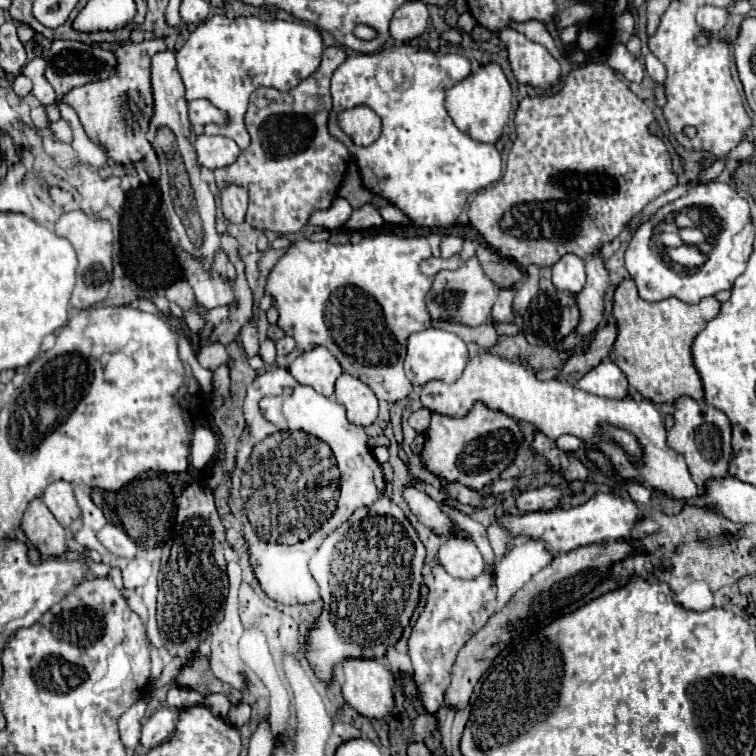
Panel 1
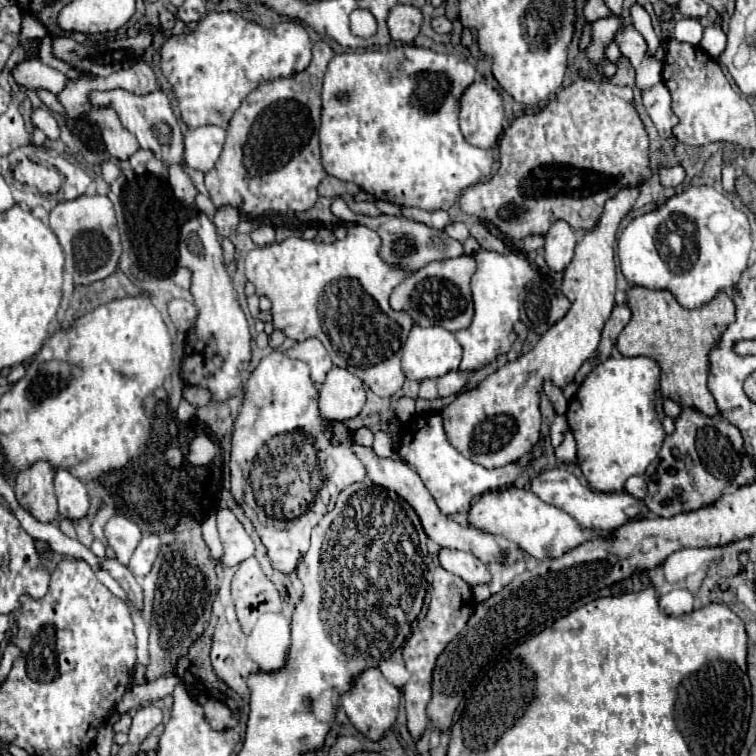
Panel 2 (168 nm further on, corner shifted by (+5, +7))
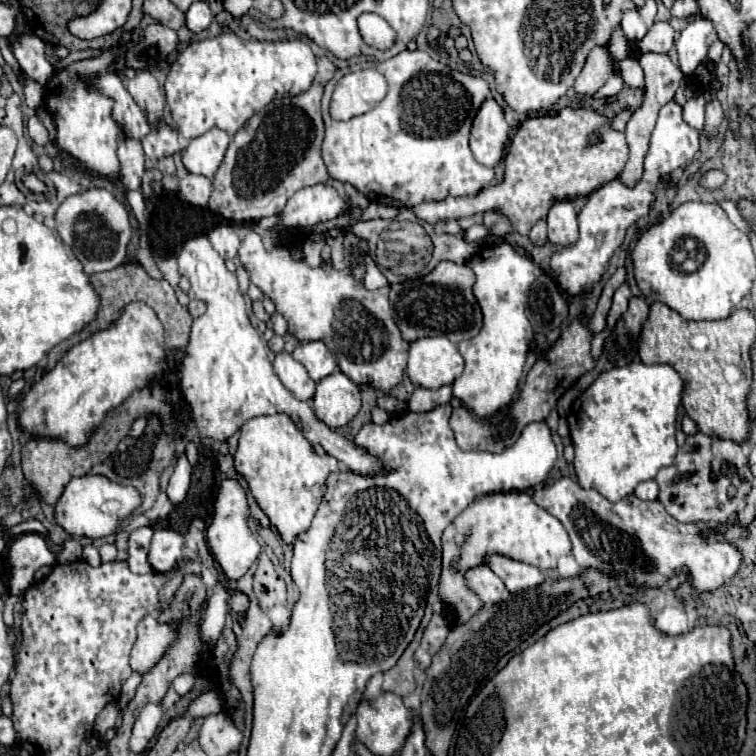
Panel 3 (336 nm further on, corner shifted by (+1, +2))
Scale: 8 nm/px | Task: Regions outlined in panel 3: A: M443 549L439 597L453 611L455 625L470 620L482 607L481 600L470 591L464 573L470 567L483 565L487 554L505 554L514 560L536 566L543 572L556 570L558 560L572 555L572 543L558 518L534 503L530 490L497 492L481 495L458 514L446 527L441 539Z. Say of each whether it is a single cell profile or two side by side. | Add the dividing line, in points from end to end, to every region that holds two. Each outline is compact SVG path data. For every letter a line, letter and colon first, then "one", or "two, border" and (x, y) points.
A: one

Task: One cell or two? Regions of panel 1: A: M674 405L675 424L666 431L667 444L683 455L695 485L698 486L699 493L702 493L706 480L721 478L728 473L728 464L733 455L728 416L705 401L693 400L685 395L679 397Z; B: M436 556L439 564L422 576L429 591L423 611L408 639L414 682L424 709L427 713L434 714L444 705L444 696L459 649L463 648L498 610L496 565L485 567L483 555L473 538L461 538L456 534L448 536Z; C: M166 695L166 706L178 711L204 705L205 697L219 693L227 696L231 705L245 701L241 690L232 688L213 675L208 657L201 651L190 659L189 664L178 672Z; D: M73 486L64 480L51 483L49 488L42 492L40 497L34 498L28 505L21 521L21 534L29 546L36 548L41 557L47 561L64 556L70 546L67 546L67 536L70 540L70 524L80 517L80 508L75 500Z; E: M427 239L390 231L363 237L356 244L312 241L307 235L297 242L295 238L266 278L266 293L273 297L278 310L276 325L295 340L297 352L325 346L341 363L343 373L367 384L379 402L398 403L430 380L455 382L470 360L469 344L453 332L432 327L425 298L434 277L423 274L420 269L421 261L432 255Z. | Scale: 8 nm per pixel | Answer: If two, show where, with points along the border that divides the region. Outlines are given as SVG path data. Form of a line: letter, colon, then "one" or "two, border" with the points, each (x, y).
A: one
B: two, border (439, 564), (452, 575), (464, 578), (473, 578), (479, 575), (485, 567)
C: two, border (173, 682), (181, 687), (195, 689), (205, 696)
D: two, border (40, 497), (48, 511), (67, 530)
E: two, border (431, 327), (413, 332), (406, 339), (403, 368), (407, 379), (414, 388)

